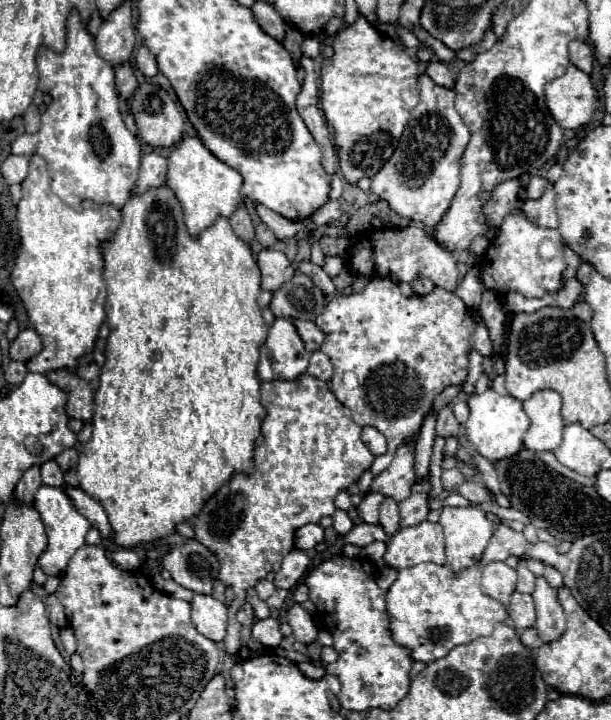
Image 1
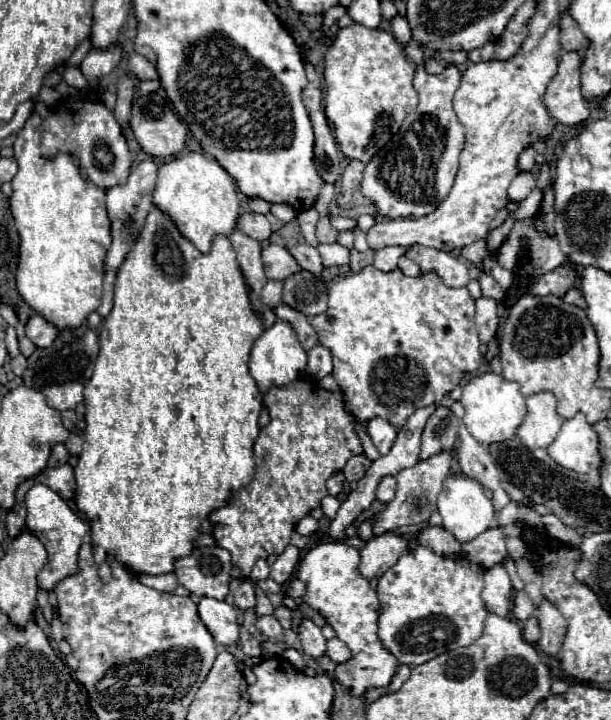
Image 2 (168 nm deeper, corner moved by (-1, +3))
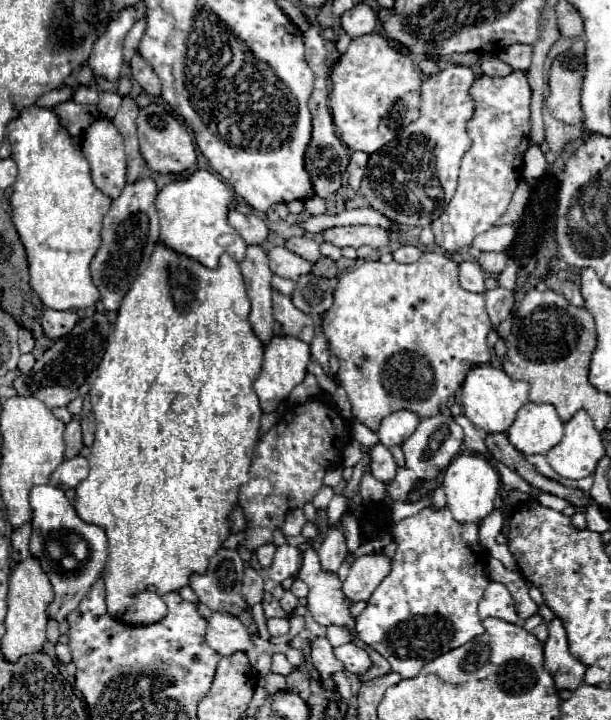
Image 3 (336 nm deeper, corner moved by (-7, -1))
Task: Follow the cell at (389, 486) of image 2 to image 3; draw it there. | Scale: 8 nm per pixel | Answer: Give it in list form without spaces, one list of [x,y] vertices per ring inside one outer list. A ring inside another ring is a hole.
[[[378,443],[370,447],[370,455],[372,455],[372,475],[382,483],[392,481],[392,477],[396,477],[396,463],[392,453],[382,443]]]

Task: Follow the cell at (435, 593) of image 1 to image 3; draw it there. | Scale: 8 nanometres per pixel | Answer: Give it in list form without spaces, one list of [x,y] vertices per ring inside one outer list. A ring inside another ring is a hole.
[[[428,507],[420,513],[402,519],[394,525],[394,541],[398,543],[392,559],[390,575],[376,587],[368,607],[356,617],[358,637],[388,659],[392,671],[402,677],[416,677],[420,669],[436,655],[462,647],[474,637],[484,633],[482,619],[478,617],[478,603],[482,601],[484,589],[488,587],[486,561],[488,553],[478,541],[476,525],[460,525],[452,519],[448,507],[430,511]]]

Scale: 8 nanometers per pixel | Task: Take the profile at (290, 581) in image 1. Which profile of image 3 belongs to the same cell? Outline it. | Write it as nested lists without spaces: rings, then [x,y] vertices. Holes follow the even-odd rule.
[[[292,545],[276,547],[274,561],[268,569],[268,575],[274,583],[282,583],[288,577],[296,577],[300,569],[300,549]]]

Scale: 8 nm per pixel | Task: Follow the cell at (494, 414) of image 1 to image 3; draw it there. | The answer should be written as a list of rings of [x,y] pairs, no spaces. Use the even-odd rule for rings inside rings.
[[[492,365],[472,367],[466,373],[466,379],[462,383],[464,415],[476,427],[480,427],[486,435],[488,433],[506,433],[512,421],[516,419],[516,413],[520,411],[520,407],[528,403],[528,391],[530,391],[530,385],[526,381],[514,381],[498,367],[492,367]]]

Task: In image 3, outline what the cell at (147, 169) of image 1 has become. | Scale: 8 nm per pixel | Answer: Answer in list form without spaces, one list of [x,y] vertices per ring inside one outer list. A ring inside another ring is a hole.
[[[142,177],[124,187],[122,195],[112,201],[112,207],[104,217],[102,247],[92,259],[90,271],[92,271],[92,281],[100,289],[106,311],[118,311],[124,293],[130,289],[136,275],[140,275],[146,269],[152,249],[158,243],[158,235],[160,235],[158,211],[154,207],[156,195],[158,195],[156,181],[152,177]]]

